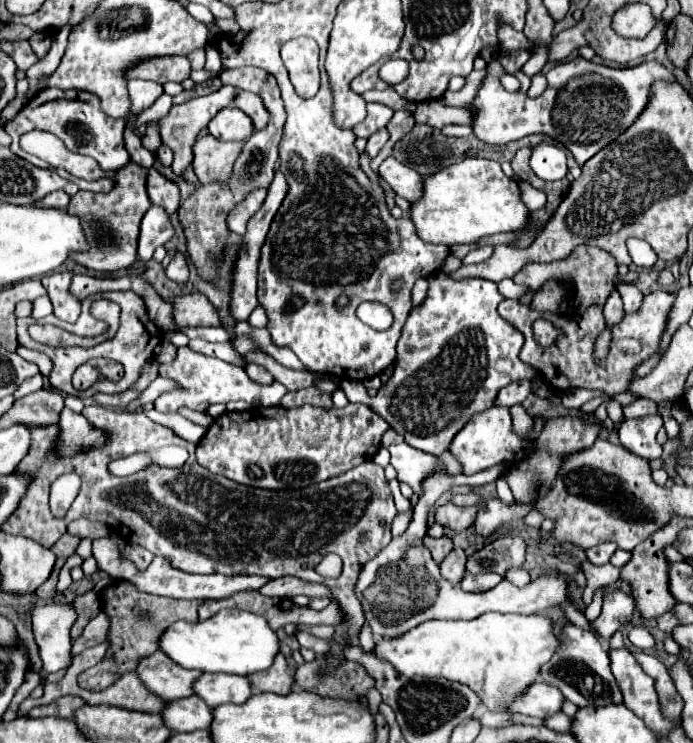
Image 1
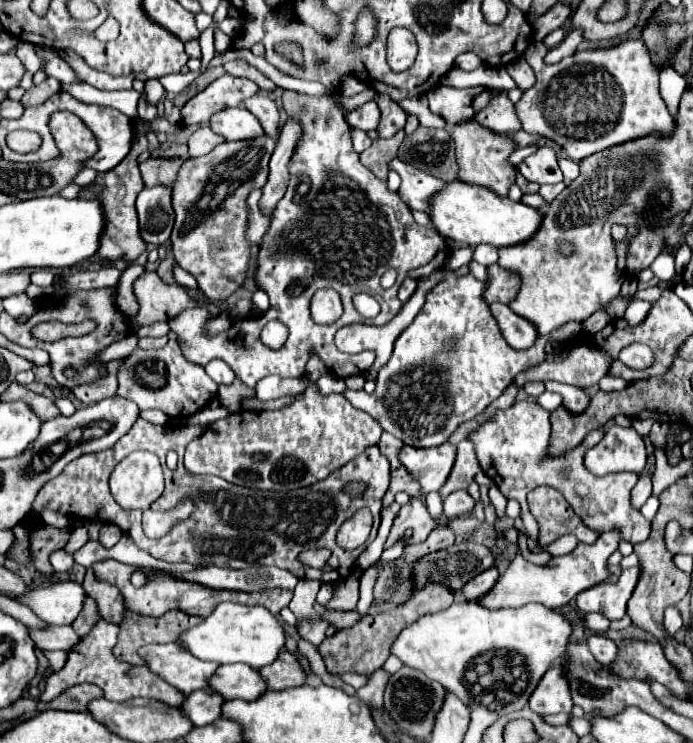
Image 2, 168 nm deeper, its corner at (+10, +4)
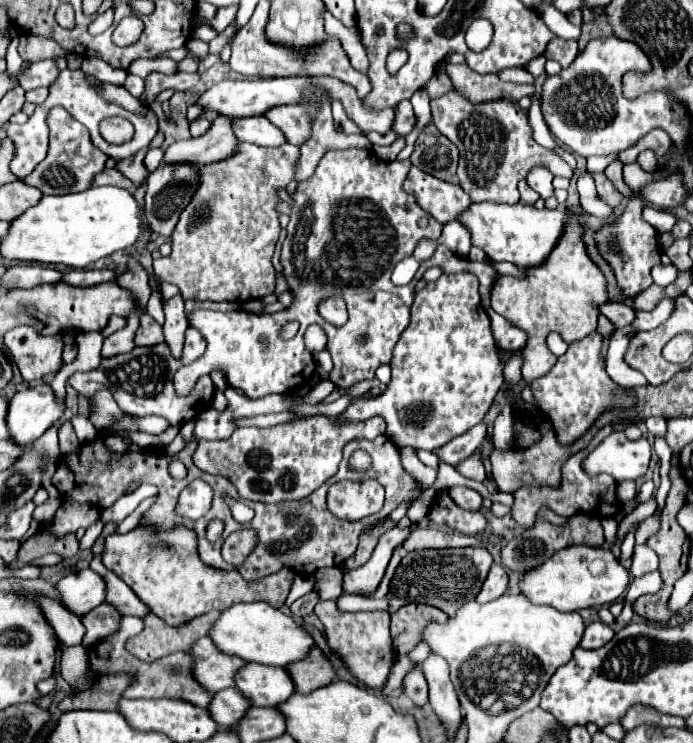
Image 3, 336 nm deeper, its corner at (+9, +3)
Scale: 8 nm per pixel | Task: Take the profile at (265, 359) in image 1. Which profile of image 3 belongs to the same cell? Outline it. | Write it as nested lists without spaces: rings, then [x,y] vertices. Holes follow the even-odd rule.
[[[310,325],[306,329],[306,333],[304,333],[304,343],[306,343],[306,349],[312,355],[316,355],[316,353],[320,353],[326,347],[326,333],[318,325]]]

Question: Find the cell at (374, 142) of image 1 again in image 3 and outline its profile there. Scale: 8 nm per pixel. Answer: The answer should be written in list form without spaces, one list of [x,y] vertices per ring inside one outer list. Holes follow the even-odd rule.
[[[402,101],[396,109],[394,109],[394,123],[392,123],[392,131],[398,135],[408,135],[414,127],[414,111],[410,101]]]

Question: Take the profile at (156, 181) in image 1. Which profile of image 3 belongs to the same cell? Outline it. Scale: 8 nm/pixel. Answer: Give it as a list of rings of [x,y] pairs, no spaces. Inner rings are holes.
[[[218,115],[206,135],[202,135],[198,139],[172,143],[166,149],[162,163],[164,165],[186,163],[192,167],[198,167],[198,165],[202,167],[206,163],[226,159],[226,155],[230,155],[230,151],[234,151],[236,145],[238,145],[238,139],[232,133],[230,117]]]

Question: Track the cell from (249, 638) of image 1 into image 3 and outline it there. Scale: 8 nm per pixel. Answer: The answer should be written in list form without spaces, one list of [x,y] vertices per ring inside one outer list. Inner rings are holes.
[[[238,603],[220,613],[218,621],[208,631],[208,637],[224,655],[234,655],[244,661],[254,661],[262,665],[288,665],[292,661],[304,659],[306,651],[312,647],[312,637],[294,623],[292,617],[270,607],[268,603]]]

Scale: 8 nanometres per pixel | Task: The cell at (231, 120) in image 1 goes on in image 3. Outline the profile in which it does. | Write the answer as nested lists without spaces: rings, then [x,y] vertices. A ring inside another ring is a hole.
[[[236,117],[232,119],[232,129],[238,141],[262,145],[262,147],[276,147],[282,145],[286,139],[278,127],[274,127],[266,117]]]

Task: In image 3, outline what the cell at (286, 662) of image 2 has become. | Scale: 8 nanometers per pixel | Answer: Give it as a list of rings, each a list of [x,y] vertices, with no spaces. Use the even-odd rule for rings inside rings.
[[[312,647],[304,659],[286,665],[286,671],[292,677],[298,693],[308,693],[318,687],[324,687],[336,675],[334,667],[318,647]]]

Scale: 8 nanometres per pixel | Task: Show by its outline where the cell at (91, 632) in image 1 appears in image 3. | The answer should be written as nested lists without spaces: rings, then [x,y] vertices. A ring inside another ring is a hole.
[[[94,557],[90,563],[90,569],[96,571],[98,575],[102,575],[104,583],[106,583],[106,603],[114,605],[118,609],[118,613],[122,615],[132,615],[132,617],[144,617],[150,609],[136,599],[134,591],[112,571],[108,571],[102,565],[101,557]]]

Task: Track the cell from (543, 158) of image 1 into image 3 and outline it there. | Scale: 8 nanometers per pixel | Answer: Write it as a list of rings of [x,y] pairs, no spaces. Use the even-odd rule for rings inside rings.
[[[532,167],[526,181],[528,185],[538,191],[542,195],[542,199],[548,199],[554,195],[554,187],[552,187],[552,179],[554,175],[546,169],[546,167]]]

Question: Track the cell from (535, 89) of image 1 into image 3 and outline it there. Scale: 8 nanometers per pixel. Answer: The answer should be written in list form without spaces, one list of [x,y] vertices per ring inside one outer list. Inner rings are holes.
[[[514,67],[514,69],[504,69],[498,73],[498,77],[502,81],[512,81],[512,83],[526,83],[532,85],[534,83],[534,75],[530,75],[524,67]]]

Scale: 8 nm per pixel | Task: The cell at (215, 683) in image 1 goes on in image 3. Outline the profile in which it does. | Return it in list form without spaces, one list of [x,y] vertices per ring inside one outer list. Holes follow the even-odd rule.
[[[246,663],[234,675],[234,683],[254,707],[276,707],[294,693],[294,683],[284,667]]]

